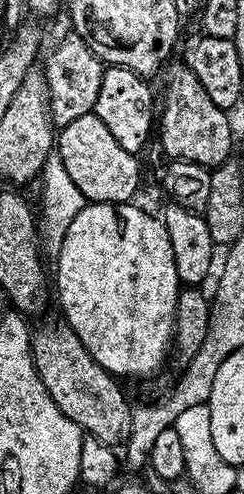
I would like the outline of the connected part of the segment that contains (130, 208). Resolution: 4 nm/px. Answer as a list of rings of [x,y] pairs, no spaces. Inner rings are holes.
[[[87,203],[84,209],[73,220],[69,231],[65,234],[64,243],[57,254],[59,262],[55,265],[55,277],[53,273],[53,289],[59,292],[59,305],[63,308],[62,316],[70,325],[81,341],[88,349],[89,355],[105,369],[114,374],[116,378],[123,377],[147,377],[155,373],[163,365],[163,360],[168,360],[169,350],[173,345],[173,334],[175,331],[175,308],[178,303],[178,295],[181,290],[181,282],[177,275],[177,263],[173,263],[173,247],[169,243],[169,235],[162,220],[143,209],[138,209],[135,203],[120,203],[118,205],[100,205],[98,203]]]

